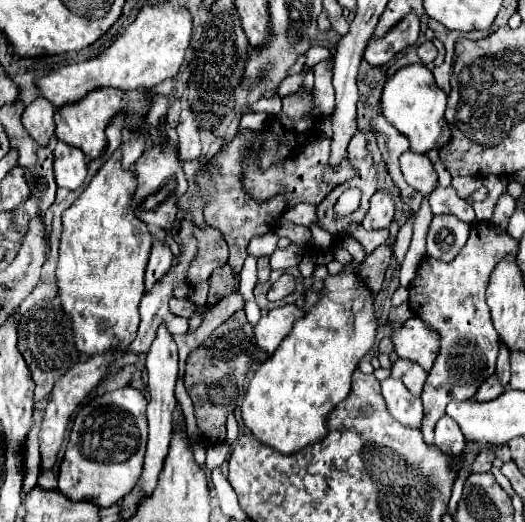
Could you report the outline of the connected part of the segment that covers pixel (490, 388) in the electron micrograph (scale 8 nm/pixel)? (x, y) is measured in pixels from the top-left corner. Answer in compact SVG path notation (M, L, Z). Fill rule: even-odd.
M492 375L492 377L488 377L488 379L482 383L482 387L478 389L478 393L474 395L474 401L492 401L492 399L496 399L498 395L502 395L504 391L506 391L506 387L498 381L496 375Z

